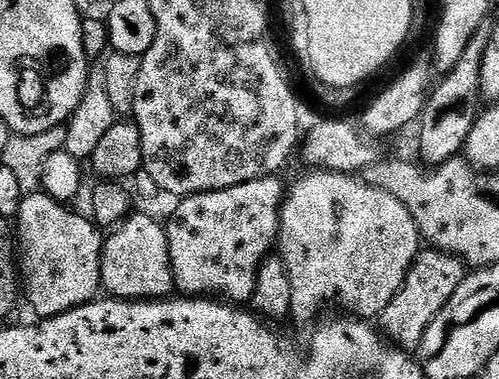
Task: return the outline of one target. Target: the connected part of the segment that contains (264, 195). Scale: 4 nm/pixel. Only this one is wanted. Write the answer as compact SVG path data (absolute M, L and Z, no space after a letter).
M276 176L260 177L251 183L243 183L210 193L197 193L184 198L165 225L165 234L171 251L173 283L178 294L187 297L224 299L229 303L252 302L255 279L265 256L270 254L279 237L281 203L287 192L286 186L277 182Z

